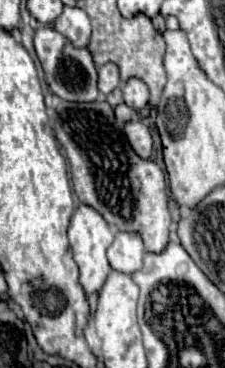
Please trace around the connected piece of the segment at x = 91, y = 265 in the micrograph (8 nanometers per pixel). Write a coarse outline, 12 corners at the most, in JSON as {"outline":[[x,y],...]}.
{"outline":[[80,203],[70,229],[86,295],[102,289],[112,267],[114,229]]}

